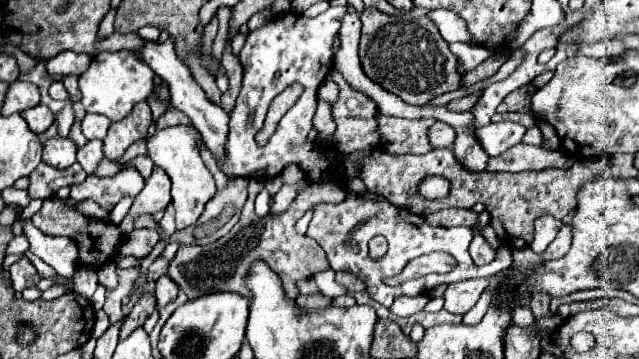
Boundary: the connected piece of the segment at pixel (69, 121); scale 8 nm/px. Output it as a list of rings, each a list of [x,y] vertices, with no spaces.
[[[65,104],[65,108],[63,110],[59,110],[57,114],[55,114],[55,122],[57,122],[57,126],[59,126],[59,134],[61,136],[67,136],[69,134],[69,130],[71,130],[71,126],[73,126],[73,122],[75,122],[75,112],[73,112],[73,104]]]

